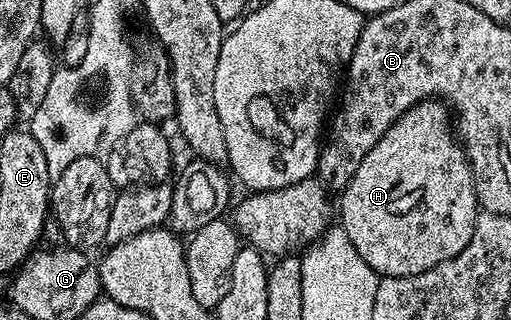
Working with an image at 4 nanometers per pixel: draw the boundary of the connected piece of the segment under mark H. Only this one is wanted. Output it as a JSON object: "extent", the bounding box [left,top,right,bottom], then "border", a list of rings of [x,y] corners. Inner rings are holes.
{"extent":[339,97,479,279],"border":[[[433,97],[422,98],[403,117],[399,117],[375,141],[371,153],[359,161],[355,177],[351,177],[344,191],[340,192],[339,219],[340,230],[347,233],[349,246],[355,249],[367,265],[381,277],[390,275],[396,279],[427,273],[451,257],[459,257],[475,233],[479,208],[477,194],[473,184],[473,170],[469,168],[469,159],[465,148],[461,146],[454,124],[451,122],[451,111],[444,102]]]}

